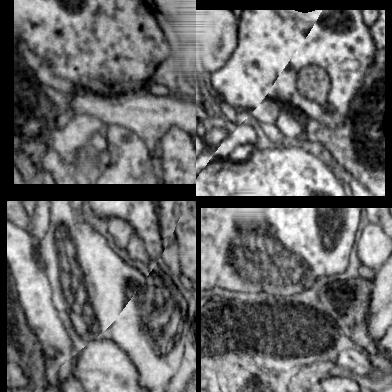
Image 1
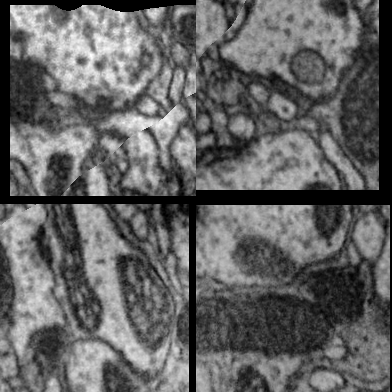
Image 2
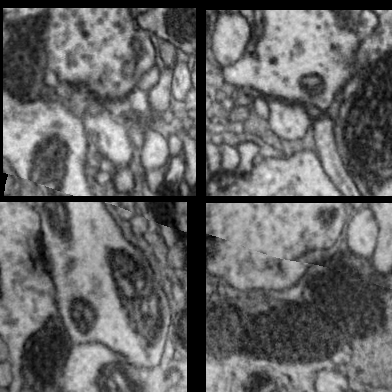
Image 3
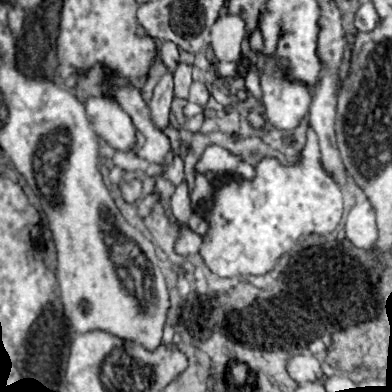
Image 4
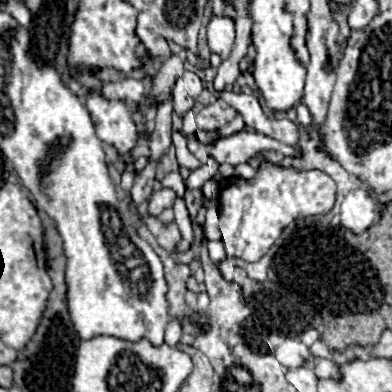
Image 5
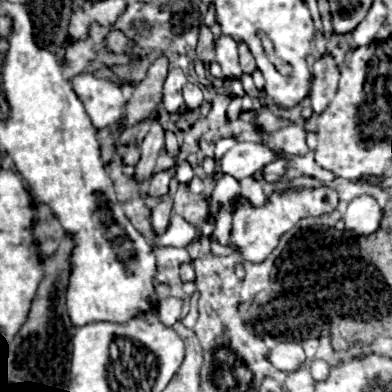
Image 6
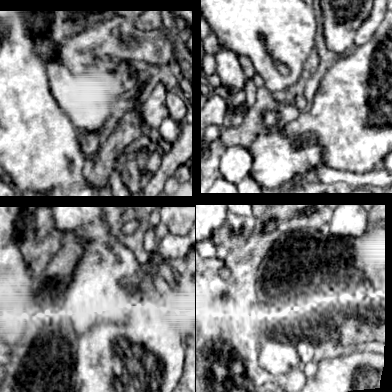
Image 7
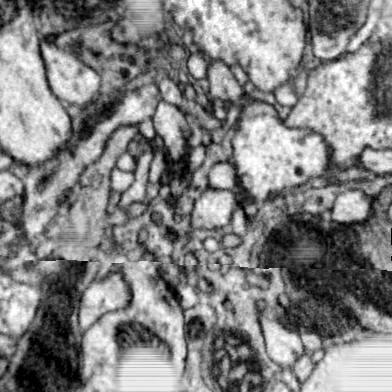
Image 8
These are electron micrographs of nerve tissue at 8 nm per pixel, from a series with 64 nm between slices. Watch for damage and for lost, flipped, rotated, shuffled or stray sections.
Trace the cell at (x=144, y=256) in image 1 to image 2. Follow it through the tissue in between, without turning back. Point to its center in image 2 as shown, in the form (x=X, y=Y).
(x=141, y=224)

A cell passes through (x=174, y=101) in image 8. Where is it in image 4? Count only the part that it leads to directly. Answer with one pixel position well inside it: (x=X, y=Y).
(x=199, y=93)

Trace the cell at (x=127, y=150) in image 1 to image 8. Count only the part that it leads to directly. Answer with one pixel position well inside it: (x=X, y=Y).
(x=70, y=80)

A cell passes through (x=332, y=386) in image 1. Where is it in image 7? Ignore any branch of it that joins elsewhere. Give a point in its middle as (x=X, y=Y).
(x=278, y=358)

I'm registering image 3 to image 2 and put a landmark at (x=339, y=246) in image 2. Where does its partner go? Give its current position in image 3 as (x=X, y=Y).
(x=334, y=248)

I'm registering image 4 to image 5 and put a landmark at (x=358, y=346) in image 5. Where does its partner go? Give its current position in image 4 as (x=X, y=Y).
(x=363, y=356)

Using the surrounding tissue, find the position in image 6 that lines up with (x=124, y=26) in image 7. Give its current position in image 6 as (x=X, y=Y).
(x=135, y=14)

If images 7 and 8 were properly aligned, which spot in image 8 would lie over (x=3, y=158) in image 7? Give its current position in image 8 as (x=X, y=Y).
(x=2, y=145)

